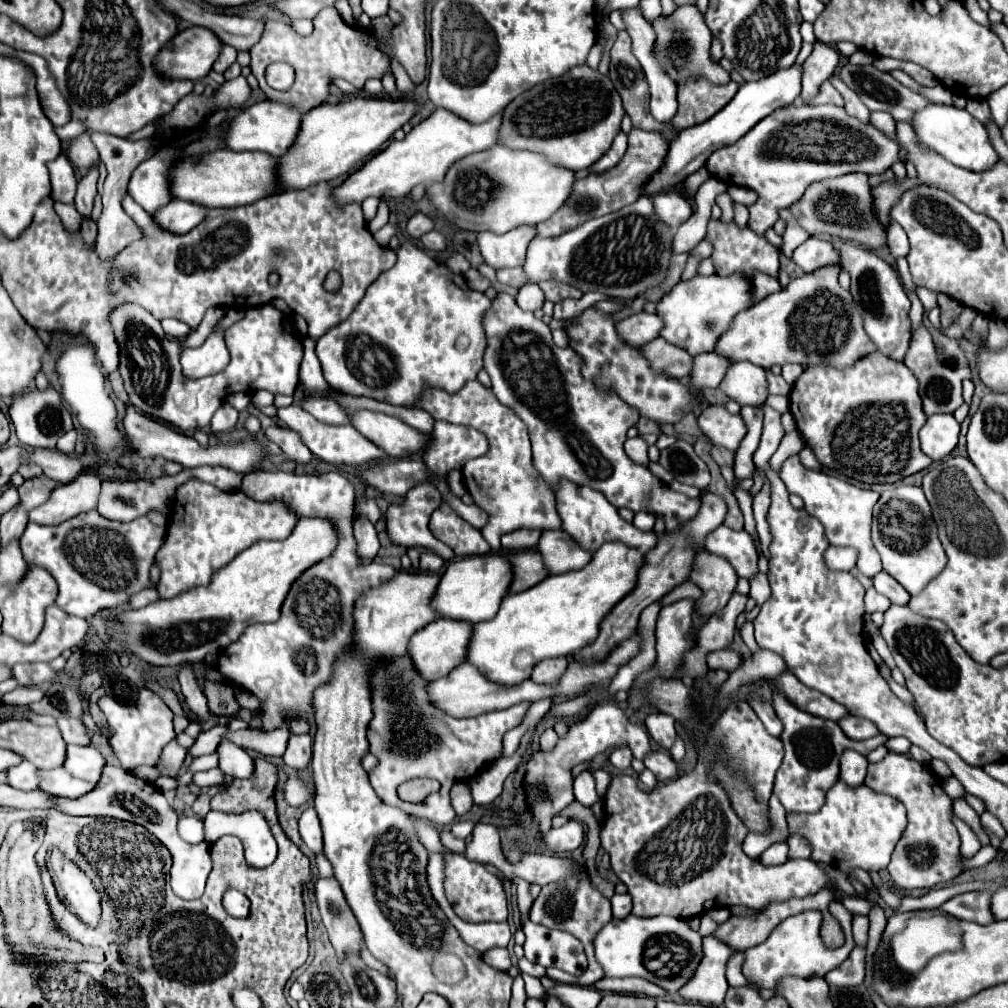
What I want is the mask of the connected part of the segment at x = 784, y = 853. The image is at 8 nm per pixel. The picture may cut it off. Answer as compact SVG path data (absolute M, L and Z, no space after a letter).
M781 841L781 843L773 843L767 851L763 851L761 853L761 857L759 857L759 861L763 863L763 865L781 865L781 863L785 863L789 859L789 845L785 843L785 841Z

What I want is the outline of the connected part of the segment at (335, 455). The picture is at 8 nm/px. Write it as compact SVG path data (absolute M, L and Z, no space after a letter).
M289 405L285 409L277 409L277 419L283 421L289 429L297 431L303 439L303 443L311 449L311 453L327 463L343 463L349 467L365 467L371 461L379 461L379 459L387 459L385 451L381 451L377 445L373 445L369 439L365 439L361 433L357 433L357 429L353 429L351 425L325 425L319 423L317 419L313 419L309 413L305 413L301 407Z

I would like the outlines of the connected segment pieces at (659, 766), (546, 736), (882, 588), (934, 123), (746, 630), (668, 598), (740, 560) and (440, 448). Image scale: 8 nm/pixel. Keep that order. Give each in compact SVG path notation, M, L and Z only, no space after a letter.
M655 751L655 753L651 753L643 763L645 763L645 767L647 767L649 771L655 773L657 781L661 781L661 783L671 781L671 779L675 779L675 777L679 775L677 763L675 763L673 757L671 757L669 753L665 753L665 751Z
M549 727L549 729L541 735L541 749L543 749L543 751L551 751L551 749L557 745L557 741L559 741L559 735Z
M881 571L873 577L873 587L881 595L885 595L891 603L897 603L897 605L907 605L909 599L911 599L909 593L905 593L905 587L885 571Z
M929 103L925 109L919 109L917 115L913 115L913 129L929 149L937 151L957 167L963 167L969 171L985 171L999 161L999 155L995 153L995 149L987 139L987 131L983 123L971 117L965 109L957 109L953 105Z
M745 621L745 625L741 627L741 637L743 641L751 647L751 651L757 651L757 643L755 643L755 637L753 637L753 623L751 621Z
M688 579L661 598L661 607L674 603L679 599L692 598L696 600L701 597L701 595L701 589L698 586L694 585L690 579Z
M719 525L709 537L705 537L705 549L731 561L739 577L751 579L757 573L757 551L749 533L733 531Z
M435 421L433 441L423 459L429 471L445 475L454 469L461 469L473 457L485 455L487 445L489 443L485 441L485 435L477 433L477 429Z

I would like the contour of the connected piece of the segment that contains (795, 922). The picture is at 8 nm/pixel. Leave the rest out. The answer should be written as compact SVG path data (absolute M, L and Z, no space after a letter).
M831 901L829 913L839 921L839 925L841 925L841 929L845 933L843 947L829 949L823 943L823 937L821 937L823 915L819 911L803 911L799 915L793 915L793 917L787 917L785 921L781 921L773 929L773 933L767 937L767 941L763 941L761 945L751 947L751 949L745 951L743 975L747 977L747 981L753 983L753 985L759 985L759 987L775 987L777 979L781 979L785 975L797 975L797 977L819 975L819 977L823 977L827 971L841 965L841 961L845 961L847 955L851 953L851 949L855 947L853 935L851 935L851 919L853 919L853 915L843 907L841 901Z

